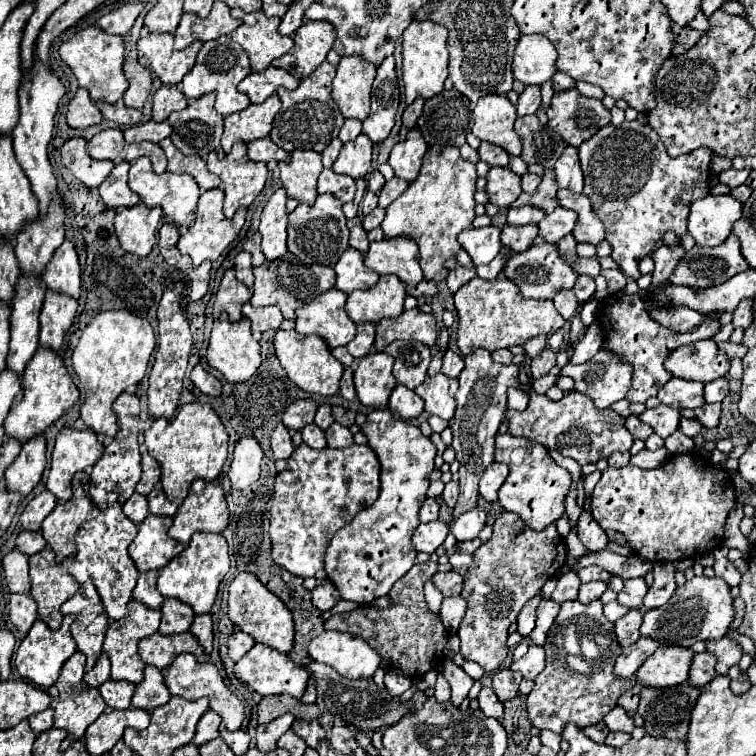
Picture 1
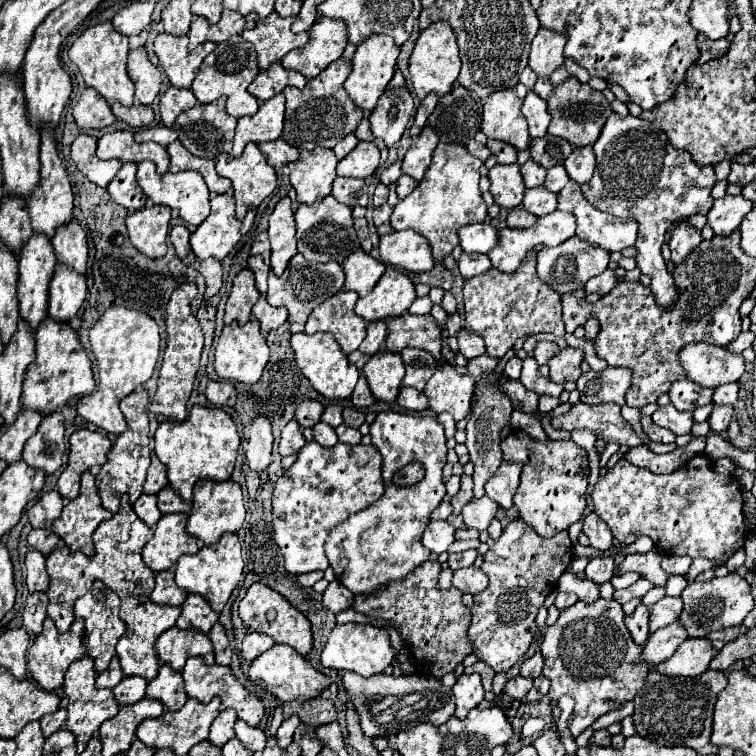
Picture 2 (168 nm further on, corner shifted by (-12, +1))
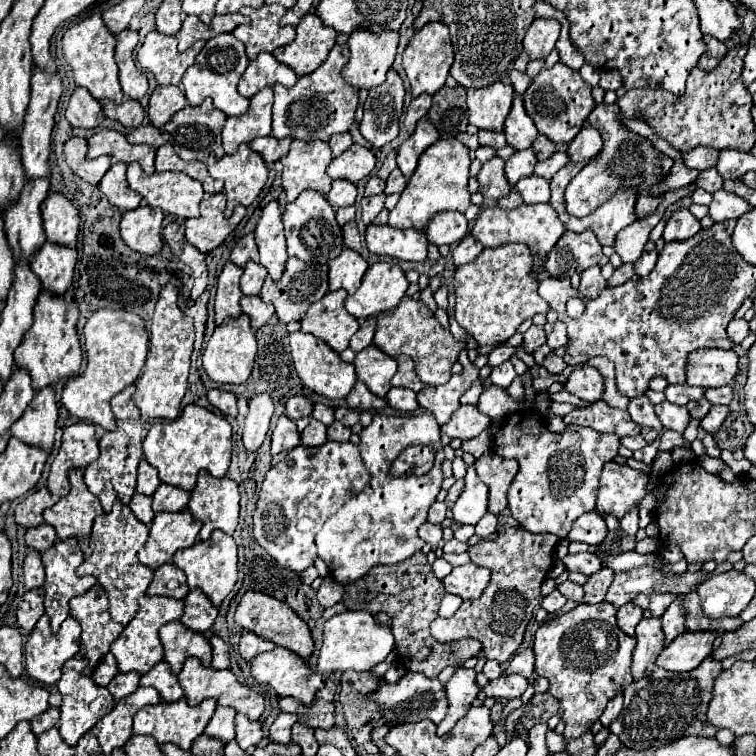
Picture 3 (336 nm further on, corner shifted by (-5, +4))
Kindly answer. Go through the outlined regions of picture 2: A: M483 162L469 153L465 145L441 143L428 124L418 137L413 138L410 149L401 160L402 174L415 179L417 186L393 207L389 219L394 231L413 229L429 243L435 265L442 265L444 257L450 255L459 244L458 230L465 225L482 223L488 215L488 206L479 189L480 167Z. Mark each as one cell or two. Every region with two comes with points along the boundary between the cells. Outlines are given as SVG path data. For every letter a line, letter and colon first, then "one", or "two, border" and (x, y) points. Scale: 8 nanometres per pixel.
A: two, border (439, 142), (433, 150), (429, 165), (418, 182)

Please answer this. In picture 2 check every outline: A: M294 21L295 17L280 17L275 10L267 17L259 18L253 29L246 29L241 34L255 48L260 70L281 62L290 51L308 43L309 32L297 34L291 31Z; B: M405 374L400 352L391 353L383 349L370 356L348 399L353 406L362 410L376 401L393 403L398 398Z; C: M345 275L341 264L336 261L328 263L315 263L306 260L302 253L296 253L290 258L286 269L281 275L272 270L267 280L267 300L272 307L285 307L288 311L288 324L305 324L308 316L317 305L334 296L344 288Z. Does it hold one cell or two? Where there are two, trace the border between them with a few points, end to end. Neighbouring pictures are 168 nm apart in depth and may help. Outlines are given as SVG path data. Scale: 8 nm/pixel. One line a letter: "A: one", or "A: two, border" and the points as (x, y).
A: one
B: two, border (362, 374), (369, 391), (377, 400)
C: one

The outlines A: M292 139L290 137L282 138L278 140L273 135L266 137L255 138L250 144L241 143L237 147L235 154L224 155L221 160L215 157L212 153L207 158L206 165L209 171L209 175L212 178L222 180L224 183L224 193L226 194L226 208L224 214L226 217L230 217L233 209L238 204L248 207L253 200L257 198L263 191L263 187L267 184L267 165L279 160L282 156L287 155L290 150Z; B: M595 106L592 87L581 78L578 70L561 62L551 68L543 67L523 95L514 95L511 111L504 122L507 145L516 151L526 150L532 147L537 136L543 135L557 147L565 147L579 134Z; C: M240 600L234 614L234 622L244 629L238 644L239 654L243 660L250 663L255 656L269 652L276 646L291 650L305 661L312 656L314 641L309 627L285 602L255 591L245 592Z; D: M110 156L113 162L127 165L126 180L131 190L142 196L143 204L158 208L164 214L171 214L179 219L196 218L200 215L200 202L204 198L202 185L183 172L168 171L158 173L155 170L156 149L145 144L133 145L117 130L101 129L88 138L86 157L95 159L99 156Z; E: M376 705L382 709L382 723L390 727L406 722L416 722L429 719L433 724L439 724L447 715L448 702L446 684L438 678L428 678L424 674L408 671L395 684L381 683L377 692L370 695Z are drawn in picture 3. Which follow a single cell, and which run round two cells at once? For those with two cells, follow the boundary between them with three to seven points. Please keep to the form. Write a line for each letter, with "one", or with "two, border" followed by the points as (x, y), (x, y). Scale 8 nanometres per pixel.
A: two, border (247, 145), (260, 156), (266, 165)
B: two, border (522, 95), (521, 99), (524, 110), (532, 119), (539, 135)
C: two, border (244, 631), (253, 631), (276, 645)
D: two, border (127, 165), (132, 161), (136, 161), (147, 174), (155, 172)
E: one

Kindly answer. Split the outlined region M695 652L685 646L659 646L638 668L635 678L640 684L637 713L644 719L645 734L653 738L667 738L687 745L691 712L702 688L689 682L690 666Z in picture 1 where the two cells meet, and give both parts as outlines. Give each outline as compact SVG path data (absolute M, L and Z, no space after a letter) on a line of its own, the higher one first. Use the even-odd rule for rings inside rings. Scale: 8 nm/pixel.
M659 646L638 668L635 678L640 685L668 687L689 681L695 652L685 646Z
M689 681L664 688L640 685L637 713L644 719L645 734L653 738L681 741L686 746L691 712L701 692L702 688L692 686Z

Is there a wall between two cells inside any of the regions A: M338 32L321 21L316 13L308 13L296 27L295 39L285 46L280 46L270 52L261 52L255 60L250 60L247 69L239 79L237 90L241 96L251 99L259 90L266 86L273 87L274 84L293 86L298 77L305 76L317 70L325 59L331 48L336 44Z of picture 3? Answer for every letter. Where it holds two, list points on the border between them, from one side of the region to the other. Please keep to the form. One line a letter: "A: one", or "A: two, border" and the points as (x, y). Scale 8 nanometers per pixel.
A: two, border (272, 53), (275, 58), (284, 63), (297, 77)

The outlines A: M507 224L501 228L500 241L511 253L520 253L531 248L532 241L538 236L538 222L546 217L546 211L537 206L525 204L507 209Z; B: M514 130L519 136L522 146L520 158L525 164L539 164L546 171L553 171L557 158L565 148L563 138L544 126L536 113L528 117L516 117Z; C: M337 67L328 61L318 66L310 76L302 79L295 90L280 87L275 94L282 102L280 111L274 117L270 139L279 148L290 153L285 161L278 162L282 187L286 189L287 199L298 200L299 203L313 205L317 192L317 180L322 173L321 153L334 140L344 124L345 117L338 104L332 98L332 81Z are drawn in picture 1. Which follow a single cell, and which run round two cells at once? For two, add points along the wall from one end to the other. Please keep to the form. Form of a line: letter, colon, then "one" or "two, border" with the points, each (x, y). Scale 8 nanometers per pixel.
A: two, border (507, 224), (534, 223), (536, 225)
B: one
C: two, border (290, 153), (296, 149), (314, 149), (320, 153)

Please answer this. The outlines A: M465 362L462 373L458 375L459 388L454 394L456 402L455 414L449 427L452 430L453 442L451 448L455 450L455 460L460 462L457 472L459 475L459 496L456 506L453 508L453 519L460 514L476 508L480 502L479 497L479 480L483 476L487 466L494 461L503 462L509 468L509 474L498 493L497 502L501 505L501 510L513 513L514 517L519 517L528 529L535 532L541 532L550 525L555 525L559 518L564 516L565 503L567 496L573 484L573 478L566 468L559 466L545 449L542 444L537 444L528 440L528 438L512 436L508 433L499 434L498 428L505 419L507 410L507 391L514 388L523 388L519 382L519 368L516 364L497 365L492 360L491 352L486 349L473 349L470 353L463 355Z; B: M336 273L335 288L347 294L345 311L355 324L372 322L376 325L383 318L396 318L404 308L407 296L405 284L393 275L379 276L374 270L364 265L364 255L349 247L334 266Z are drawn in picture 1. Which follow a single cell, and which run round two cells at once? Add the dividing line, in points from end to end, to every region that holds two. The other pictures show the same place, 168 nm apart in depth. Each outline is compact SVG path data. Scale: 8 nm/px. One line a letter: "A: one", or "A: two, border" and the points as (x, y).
A: two, border (498, 433), (494, 437), (495, 460)
B: two, border (380, 276), (370, 287), (351, 291), (347, 295)

